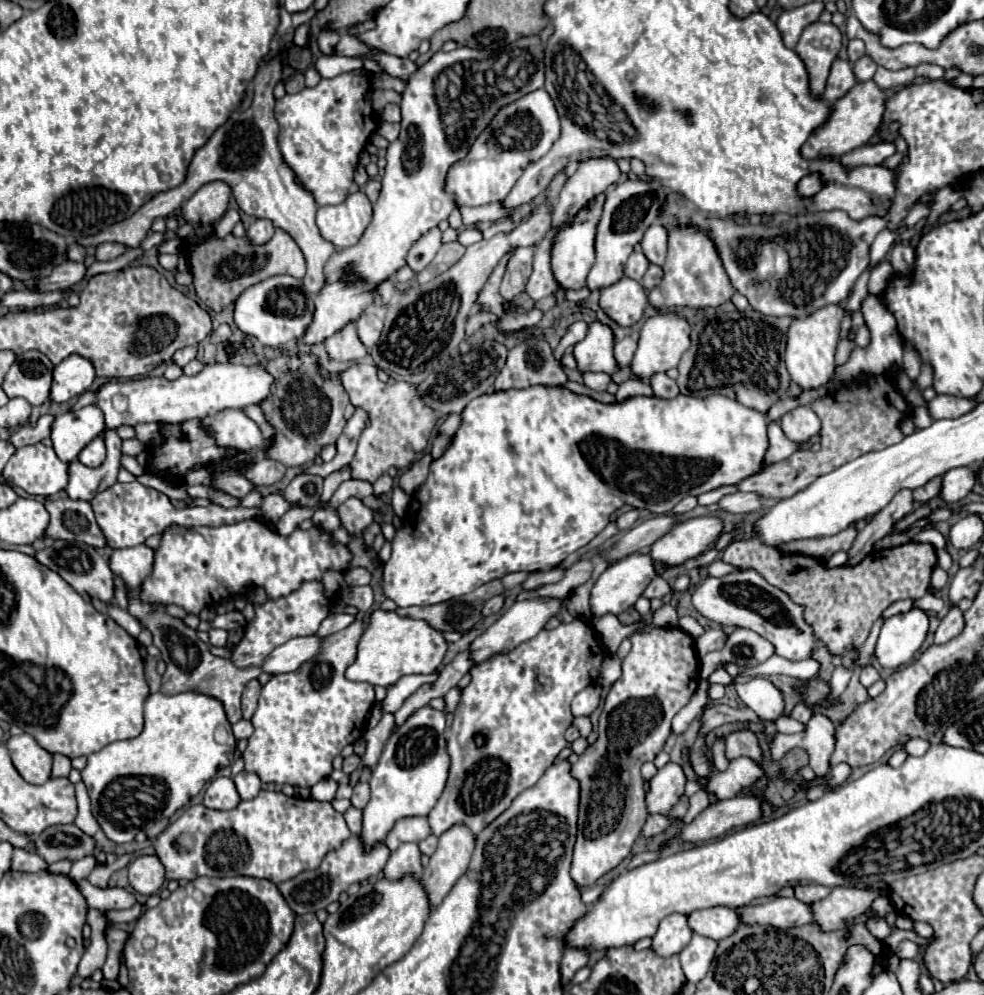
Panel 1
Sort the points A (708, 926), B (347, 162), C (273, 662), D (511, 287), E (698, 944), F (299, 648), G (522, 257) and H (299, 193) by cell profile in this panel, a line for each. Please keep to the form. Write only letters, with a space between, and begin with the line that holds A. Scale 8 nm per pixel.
A
B
C F
D G
E
H

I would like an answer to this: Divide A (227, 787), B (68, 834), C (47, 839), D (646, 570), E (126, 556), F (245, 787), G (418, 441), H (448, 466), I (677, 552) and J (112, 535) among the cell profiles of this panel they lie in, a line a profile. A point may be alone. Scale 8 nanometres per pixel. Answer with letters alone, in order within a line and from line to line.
A
B C
D
E
F
G
H
I
J

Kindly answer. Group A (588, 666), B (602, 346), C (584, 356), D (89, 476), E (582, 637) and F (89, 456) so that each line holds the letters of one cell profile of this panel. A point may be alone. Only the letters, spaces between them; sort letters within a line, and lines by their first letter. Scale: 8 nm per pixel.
A E
B C
D
F

